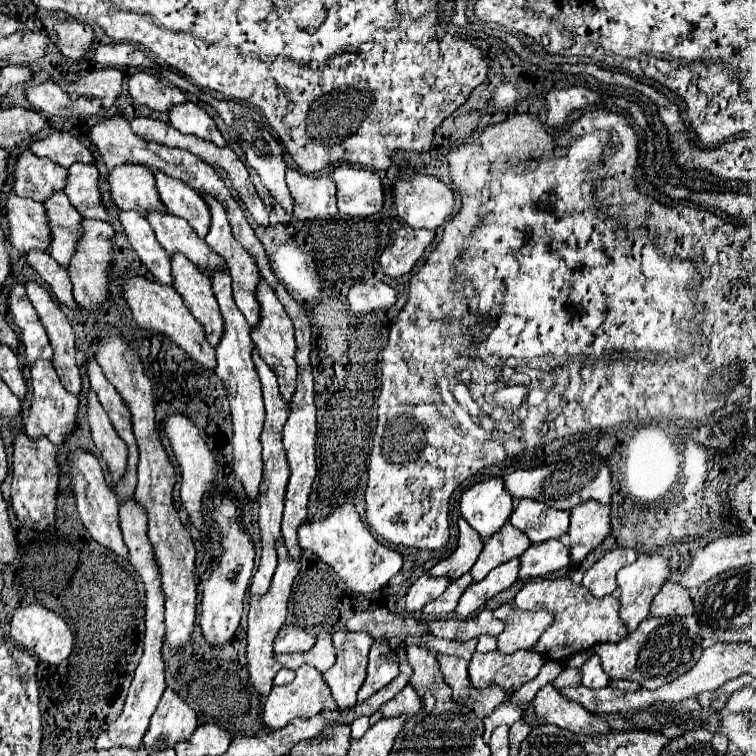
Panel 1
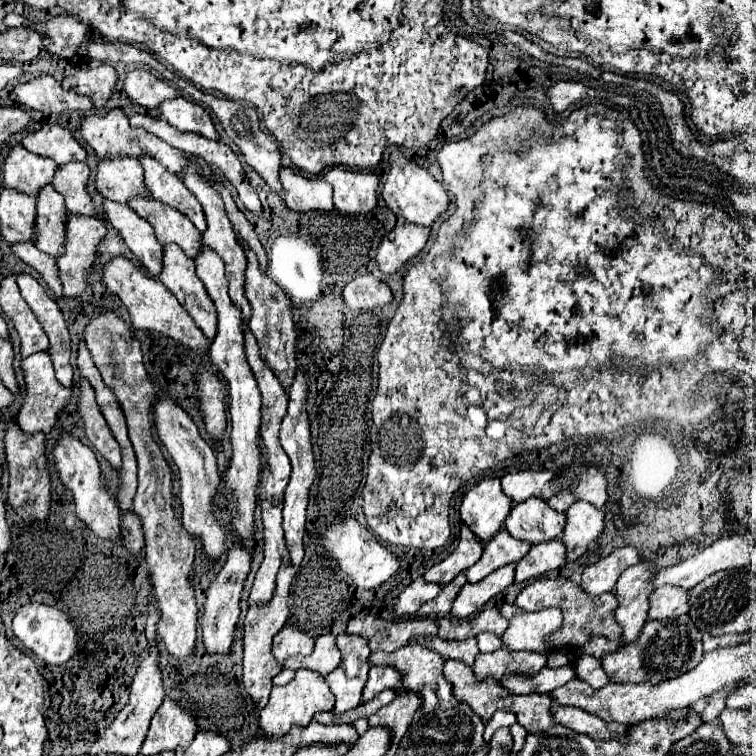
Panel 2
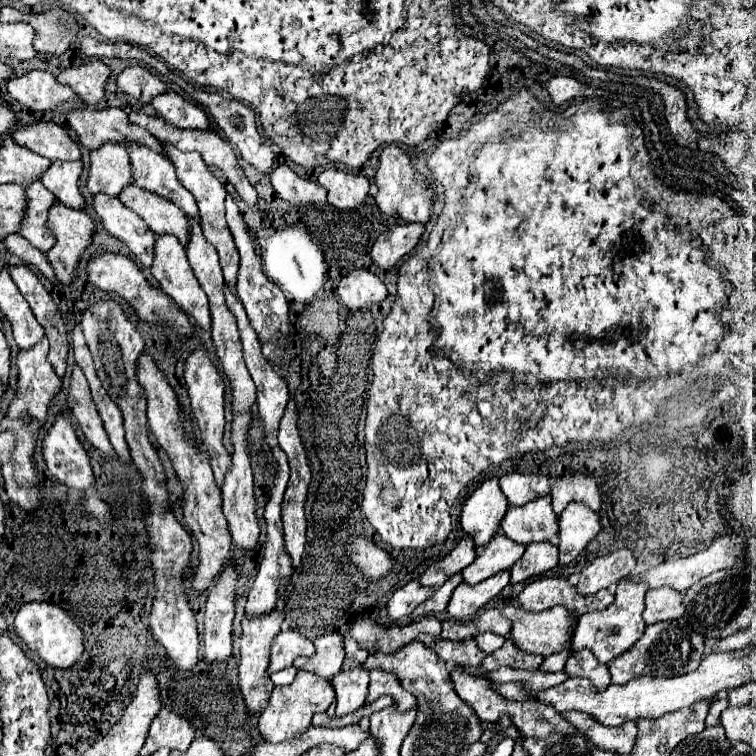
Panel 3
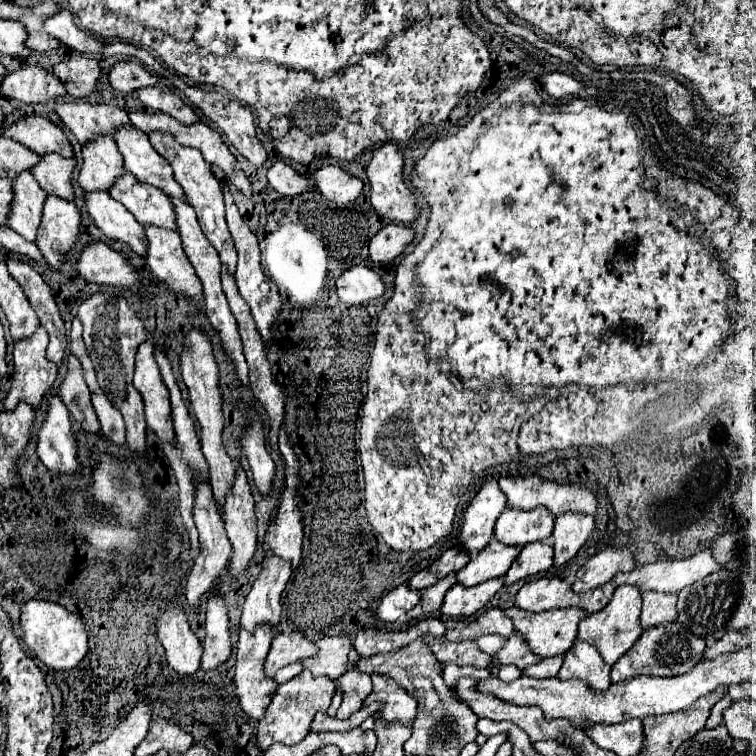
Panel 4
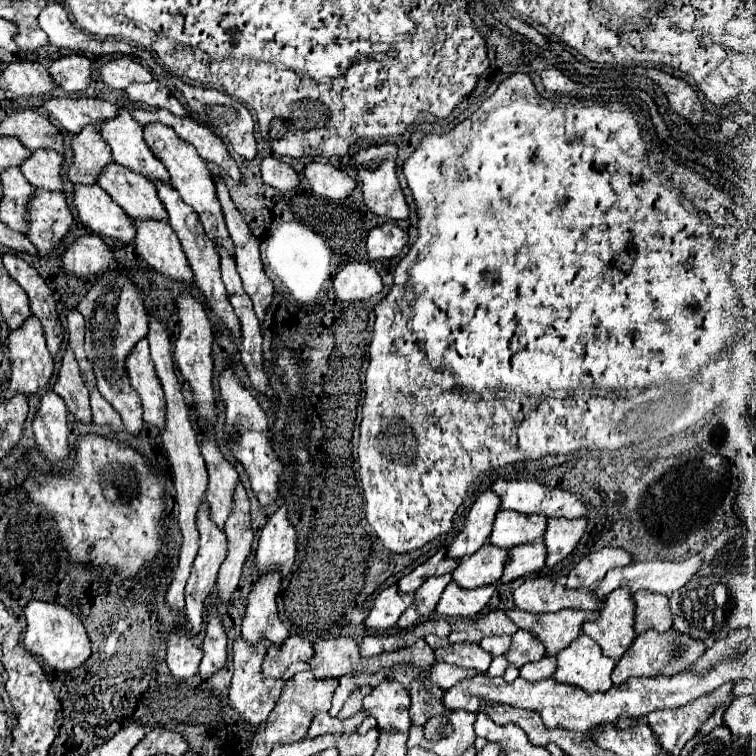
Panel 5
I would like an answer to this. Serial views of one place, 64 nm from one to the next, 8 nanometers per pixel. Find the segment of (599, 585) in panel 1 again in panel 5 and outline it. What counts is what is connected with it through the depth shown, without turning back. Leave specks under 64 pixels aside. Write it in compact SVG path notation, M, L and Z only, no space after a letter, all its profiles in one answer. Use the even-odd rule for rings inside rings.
M602 548L588 554L568 576L568 588L592 588L600 582L608 570L632 564L632 556L622 548Z

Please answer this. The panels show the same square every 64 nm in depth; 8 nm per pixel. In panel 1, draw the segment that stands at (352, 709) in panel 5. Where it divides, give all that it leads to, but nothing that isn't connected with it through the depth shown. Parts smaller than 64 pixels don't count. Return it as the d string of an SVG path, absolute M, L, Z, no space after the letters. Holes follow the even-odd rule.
M338 630L332 634L332 642L336 648L336 662L322 678L330 686L340 710L344 710L356 704L356 694L366 676L368 650L374 640L366 632Z

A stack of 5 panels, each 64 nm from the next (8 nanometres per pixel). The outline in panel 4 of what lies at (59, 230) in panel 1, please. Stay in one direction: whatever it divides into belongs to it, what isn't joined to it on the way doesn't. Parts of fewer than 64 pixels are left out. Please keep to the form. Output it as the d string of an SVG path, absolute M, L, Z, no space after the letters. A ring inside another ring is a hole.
M30 172L18 176L14 180L16 196L12 202L12 216L8 218L8 226L24 236L28 242L36 242L36 232L42 220L42 208L48 194L40 188Z

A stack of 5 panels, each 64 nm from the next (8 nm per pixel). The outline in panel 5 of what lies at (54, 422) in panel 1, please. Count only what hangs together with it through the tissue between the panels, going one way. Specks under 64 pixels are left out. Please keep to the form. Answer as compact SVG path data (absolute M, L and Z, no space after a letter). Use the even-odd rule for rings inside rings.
M36 316L28 318L24 322L24 328L18 328L16 332L10 332L8 336L8 350L10 350L10 364L12 364L12 378L10 378L10 388L6 392L6 400L10 400L16 394L26 394L34 396L40 388L48 384L54 372L54 360L46 348L46 338L42 324L36 320Z

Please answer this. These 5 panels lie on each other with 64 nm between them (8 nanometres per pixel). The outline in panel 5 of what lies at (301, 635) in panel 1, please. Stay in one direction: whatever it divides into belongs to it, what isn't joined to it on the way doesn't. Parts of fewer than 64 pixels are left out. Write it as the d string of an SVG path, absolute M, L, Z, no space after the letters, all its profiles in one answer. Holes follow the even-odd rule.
M294 634L288 636L282 644L272 644L266 652L266 658L262 662L262 674L270 678L280 678L282 672L292 662L306 662L314 656L314 648L310 641L302 636Z

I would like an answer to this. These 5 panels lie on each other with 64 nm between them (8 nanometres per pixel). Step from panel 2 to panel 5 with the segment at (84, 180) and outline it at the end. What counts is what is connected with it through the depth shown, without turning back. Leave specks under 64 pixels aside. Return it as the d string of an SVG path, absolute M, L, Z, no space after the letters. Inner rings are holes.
M36 150L20 168L36 188L48 192L64 192L62 164L64 156L56 150Z

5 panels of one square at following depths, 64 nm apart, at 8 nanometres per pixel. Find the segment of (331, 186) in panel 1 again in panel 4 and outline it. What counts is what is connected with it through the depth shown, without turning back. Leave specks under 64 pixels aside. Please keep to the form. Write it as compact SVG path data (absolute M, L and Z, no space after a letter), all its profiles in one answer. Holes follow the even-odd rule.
M282 160L272 164L272 168L268 170L268 182L282 196L300 196L314 190L314 186L310 186L306 178L302 178L292 166L284 164Z

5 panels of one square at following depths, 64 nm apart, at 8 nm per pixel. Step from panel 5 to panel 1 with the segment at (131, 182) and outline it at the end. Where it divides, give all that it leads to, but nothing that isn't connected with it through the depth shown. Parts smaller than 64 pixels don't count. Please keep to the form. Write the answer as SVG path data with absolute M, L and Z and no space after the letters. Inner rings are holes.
M166 212L164 216L148 214L146 220L154 228L156 240L170 254L176 254L176 252L184 254L192 264L196 264L204 272L214 272L214 270L228 272L224 258L220 254L212 252L208 248L208 244L202 242L196 236L196 232L192 232L192 228L188 226L188 222L184 218L178 218L178 216L172 216L170 212Z

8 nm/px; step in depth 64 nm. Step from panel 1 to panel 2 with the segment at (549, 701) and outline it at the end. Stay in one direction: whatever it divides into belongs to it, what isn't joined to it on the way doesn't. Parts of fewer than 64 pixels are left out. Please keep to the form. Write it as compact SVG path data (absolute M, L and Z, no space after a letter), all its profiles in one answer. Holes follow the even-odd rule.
M552 700L550 706L550 714L554 716L554 720L578 734L586 734L592 740L624 740L626 736L626 726L612 726L612 730L608 730L608 726L602 722L602 718L596 718L594 714L584 712L582 708L576 706L562 706L556 700Z

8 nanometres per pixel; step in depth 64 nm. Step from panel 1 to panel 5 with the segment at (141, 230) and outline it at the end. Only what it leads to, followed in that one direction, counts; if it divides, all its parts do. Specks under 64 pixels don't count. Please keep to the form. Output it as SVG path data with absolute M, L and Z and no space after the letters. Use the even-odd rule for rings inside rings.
M76 186L74 204L82 224L92 232L134 244L134 222L100 186Z

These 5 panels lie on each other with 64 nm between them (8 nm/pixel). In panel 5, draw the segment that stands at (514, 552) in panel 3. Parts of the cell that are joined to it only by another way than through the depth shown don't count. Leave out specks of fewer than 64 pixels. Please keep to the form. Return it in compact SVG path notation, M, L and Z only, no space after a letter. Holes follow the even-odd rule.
M484 544L480 552L462 558L460 566L452 572L452 578L462 588L478 588L486 584L496 584L508 562L508 550Z

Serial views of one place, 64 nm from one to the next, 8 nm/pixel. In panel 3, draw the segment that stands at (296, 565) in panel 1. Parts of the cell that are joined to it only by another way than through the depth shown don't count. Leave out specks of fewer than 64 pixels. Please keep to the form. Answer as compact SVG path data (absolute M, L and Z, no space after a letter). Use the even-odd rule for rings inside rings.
M282 580L280 590L278 590L278 602L276 608L264 616L250 616L250 618L242 618L242 642L240 642L240 690L244 694L244 700L248 704L248 708L252 712L262 712L268 704L268 698L272 694L274 684L276 686L286 686L292 684L294 676L296 676L298 669L294 666L285 668L284 670L272 674L268 674L268 662L270 662L270 644L274 640L274 636L280 632L282 620L284 620L284 592L288 588L288 580ZM290 678L290 680L288 680ZM274 682L274 684L272 684Z

